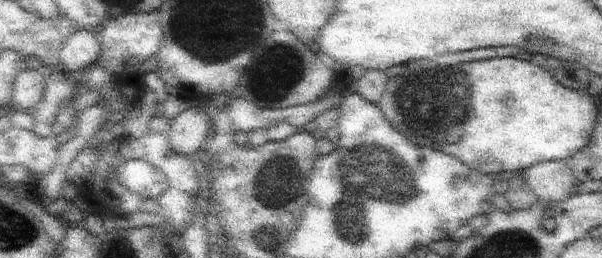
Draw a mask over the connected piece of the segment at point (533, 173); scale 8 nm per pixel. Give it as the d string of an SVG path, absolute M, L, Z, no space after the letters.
M566 161L536 163L525 172L527 182L538 199L564 202L580 194L582 183Z

